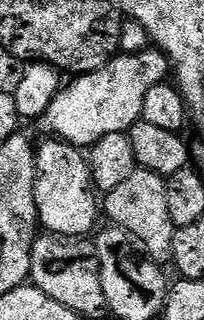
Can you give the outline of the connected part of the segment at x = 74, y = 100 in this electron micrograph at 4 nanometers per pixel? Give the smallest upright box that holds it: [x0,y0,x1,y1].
[39,49,170,149]

